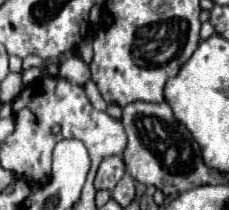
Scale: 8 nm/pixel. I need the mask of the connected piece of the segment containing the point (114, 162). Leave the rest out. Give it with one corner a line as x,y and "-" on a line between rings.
120,156
106,158
100,164
96,180
94,180
96,190
112,190
120,182
120,178
124,176
124,172
126,172
126,164
124,164
124,160

